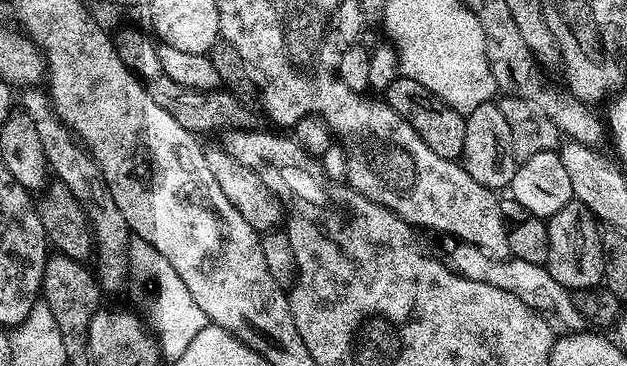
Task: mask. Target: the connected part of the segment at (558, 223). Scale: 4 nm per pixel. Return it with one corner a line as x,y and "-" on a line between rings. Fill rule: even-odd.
571,201
560,209
560,213
551,215
548,229
548,261
545,269
561,287
573,293
589,287
597,287
606,274
606,252
602,250
602,231
600,223
584,204

